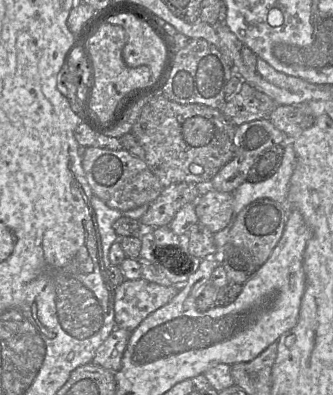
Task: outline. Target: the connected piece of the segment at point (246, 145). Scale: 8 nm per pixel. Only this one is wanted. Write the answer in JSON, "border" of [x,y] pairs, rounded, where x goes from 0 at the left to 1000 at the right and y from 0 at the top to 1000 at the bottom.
{"border":[[[796,299],[712,319],[706,339],[706,392],[634,456],[628,473],[703,489],[742,456],[745,435],[769,400],[826,367],[853,367],[862,344]]]}

